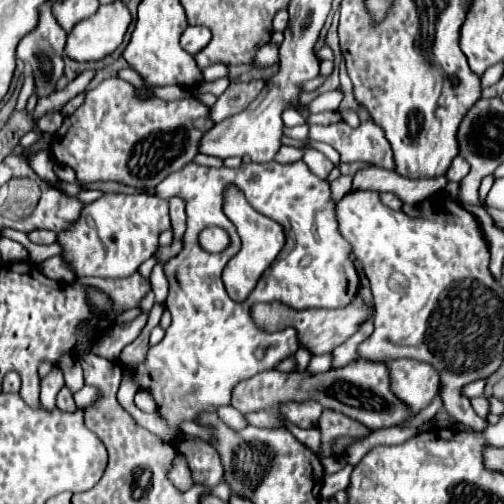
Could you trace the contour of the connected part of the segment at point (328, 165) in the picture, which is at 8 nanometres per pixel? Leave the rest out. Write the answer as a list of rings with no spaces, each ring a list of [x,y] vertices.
[[[304,149],[304,163],[310,167],[310,171],[322,179],[328,177],[328,173],[334,169],[332,161],[326,159],[322,153],[314,151],[314,149]]]

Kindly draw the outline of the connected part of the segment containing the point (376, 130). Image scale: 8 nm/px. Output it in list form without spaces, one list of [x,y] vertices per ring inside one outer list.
[[[344,121],[334,125],[312,125],[308,139],[332,145],[344,163],[364,161],[382,169],[394,169],[392,147],[382,127],[374,121],[362,121],[356,129]]]

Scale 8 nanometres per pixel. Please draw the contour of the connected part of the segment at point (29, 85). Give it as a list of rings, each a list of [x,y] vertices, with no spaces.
[[[32,75],[27,76],[18,96],[16,110],[19,111],[25,109],[28,99],[33,93],[34,87],[34,77]]]

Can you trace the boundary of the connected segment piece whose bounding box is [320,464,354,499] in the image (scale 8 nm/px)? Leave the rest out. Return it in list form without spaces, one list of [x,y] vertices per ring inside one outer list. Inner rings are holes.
[[[346,465],[342,470],[333,474],[325,474],[322,478],[323,486],[320,491],[322,498],[329,499],[338,491],[345,489],[350,482],[351,473],[354,469],[353,465]]]

